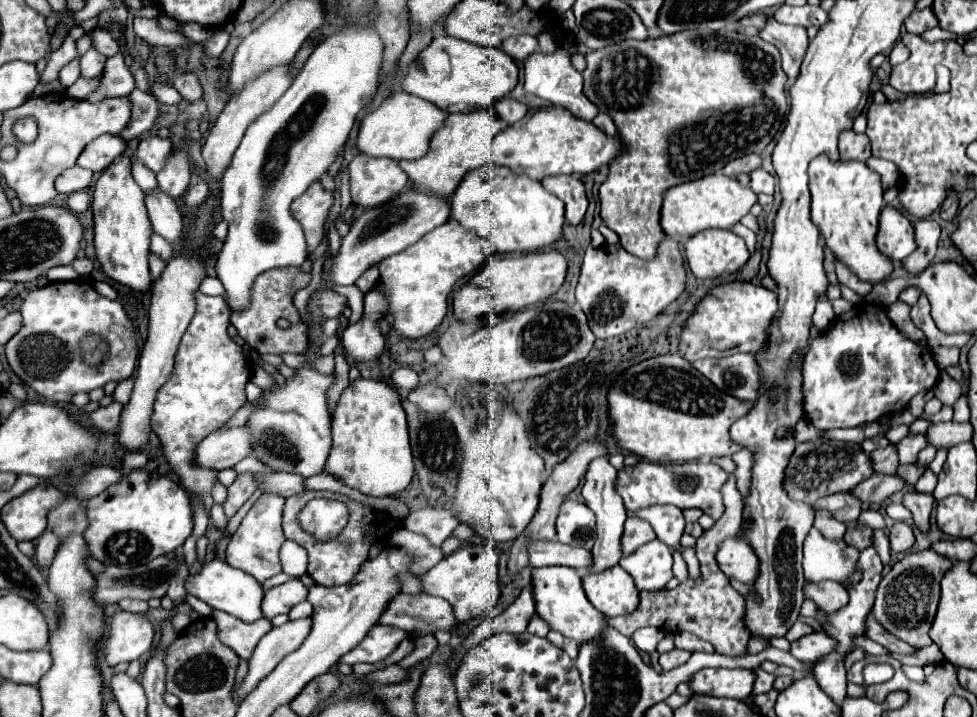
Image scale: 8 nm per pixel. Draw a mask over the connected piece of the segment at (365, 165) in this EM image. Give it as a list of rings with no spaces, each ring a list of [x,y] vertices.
[[[358,154],[350,162],[352,202],[360,206],[378,206],[396,196],[408,182],[404,170],[392,158],[370,158]]]

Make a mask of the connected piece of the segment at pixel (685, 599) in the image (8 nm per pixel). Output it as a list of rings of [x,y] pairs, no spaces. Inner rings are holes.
[[[728,474],[726,484],[722,486],[722,498],[724,498],[726,512],[710,530],[704,530],[696,542],[696,556],[700,560],[702,578],[700,580],[688,578],[686,582],[680,582],[674,590],[640,592],[640,604],[632,614],[610,618],[610,624],[616,630],[620,630],[626,636],[630,636],[634,630],[638,630],[642,626],[656,626],[656,628],[672,632],[672,634],[692,632],[698,638],[712,642],[712,646],[716,648],[718,654],[724,654],[724,656],[744,656],[746,654],[746,644],[750,640],[750,632],[744,626],[744,612],[746,612],[744,604],[746,602],[740,594],[736,594],[736,590],[732,590],[728,578],[724,576],[724,572],[718,568],[718,562],[716,562],[716,552],[718,552],[720,544],[728,536],[734,536],[742,524],[744,504],[742,504],[742,496],[736,488],[734,474]]]

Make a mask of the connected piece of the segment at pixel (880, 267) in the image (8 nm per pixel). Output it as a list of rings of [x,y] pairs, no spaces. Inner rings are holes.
[[[826,154],[810,162],[810,192],[812,192],[812,220],[818,224],[824,244],[834,256],[844,262],[858,278],[872,284],[886,280],[892,272],[892,262],[876,250],[876,230],[882,212],[884,188],[880,174],[868,168],[866,162],[830,160]]]

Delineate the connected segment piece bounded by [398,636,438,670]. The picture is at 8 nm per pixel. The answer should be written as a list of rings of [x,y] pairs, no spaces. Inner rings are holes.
[[[422,636],[422,638],[416,638],[416,642],[414,642],[414,652],[412,652],[410,656],[402,658],[402,660],[398,662],[398,666],[404,668],[404,670],[416,666],[418,662],[426,660],[426,658],[436,650],[436,646],[438,646],[438,642],[436,642],[434,636]]]

